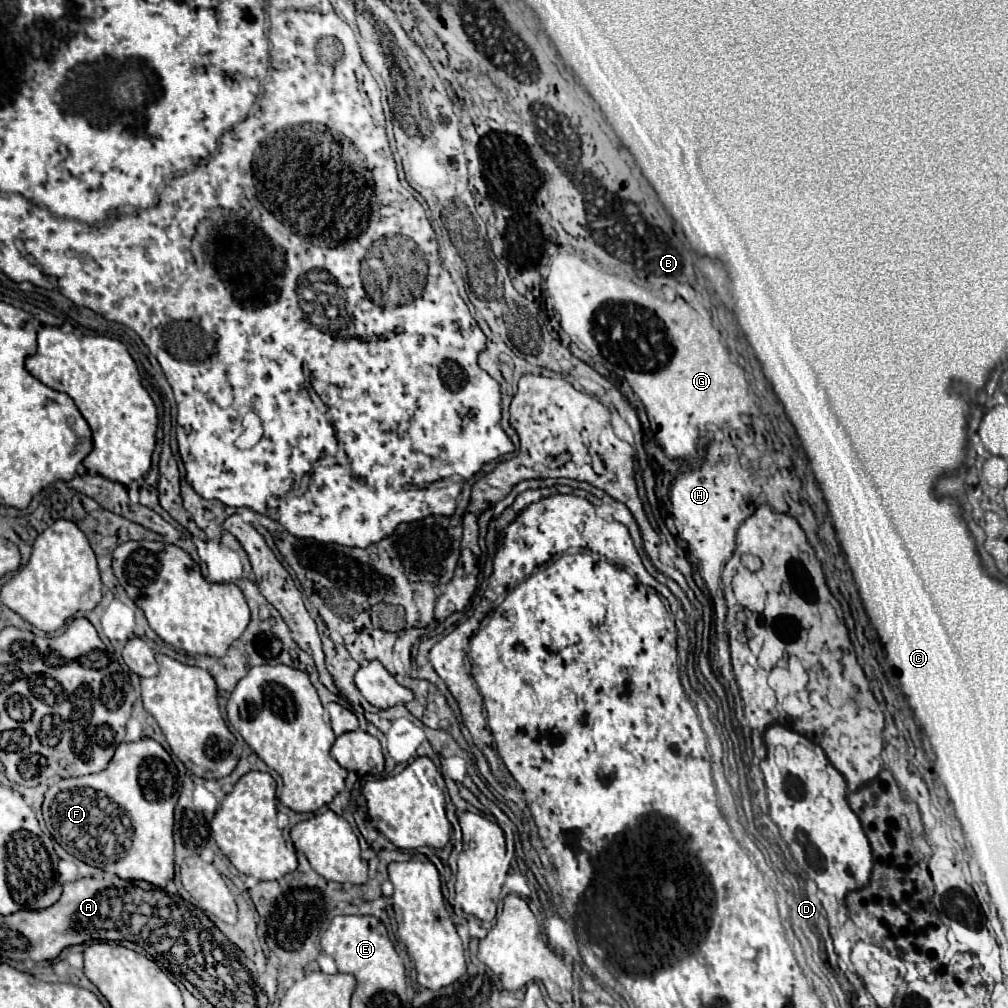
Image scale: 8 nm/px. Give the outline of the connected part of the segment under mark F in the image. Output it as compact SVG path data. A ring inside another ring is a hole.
M142 738L138 742L122 742L102 772L56 780L48 788L42 804L46 828L54 840L78 860L94 868L102 868L104 872L114 872L124 880L144 880L164 888L175 875L173 826L178 802L176 778L178 770L170 754L156 740Z

